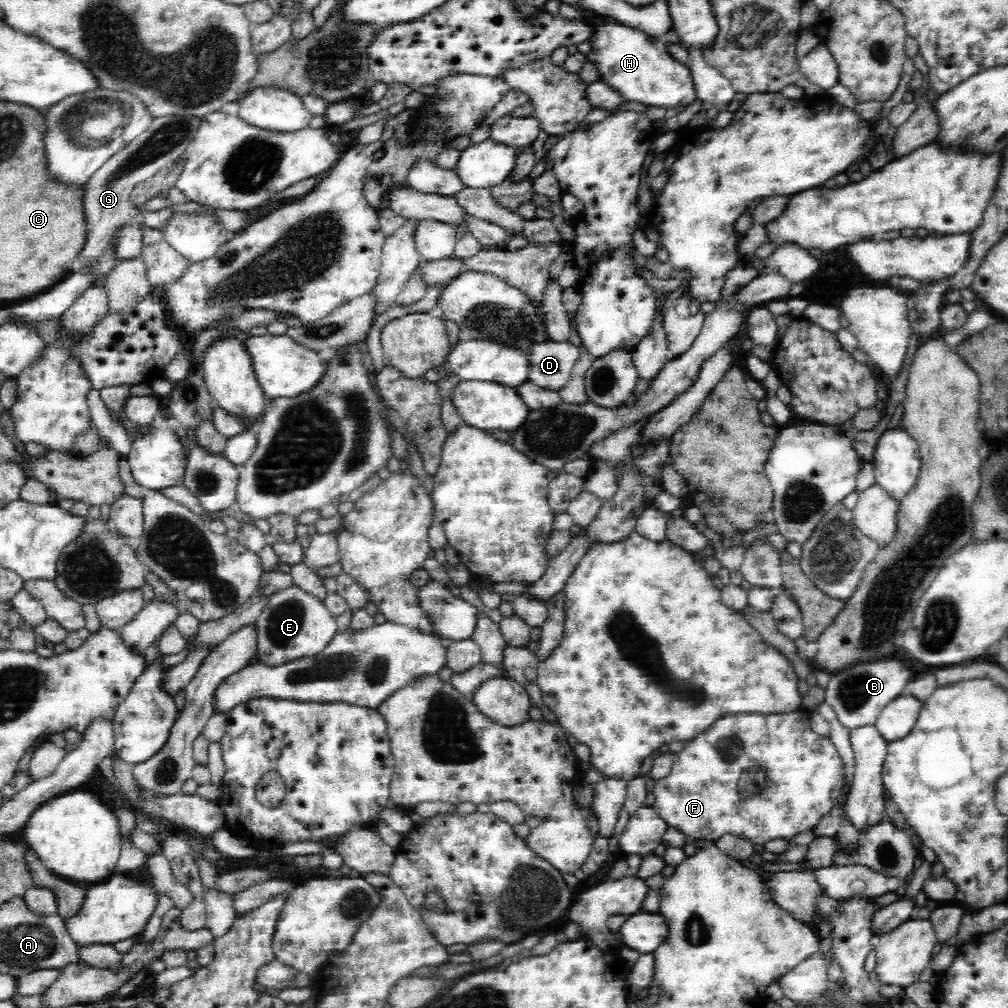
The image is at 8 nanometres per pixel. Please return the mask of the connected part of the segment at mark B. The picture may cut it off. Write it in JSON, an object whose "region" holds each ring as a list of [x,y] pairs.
{"region":[[[878,658],[876,661],[856,663],[830,674],[824,700],[834,709],[841,727],[851,731],[856,727],[874,725],[882,709],[902,694],[908,680],[910,680],[910,670],[894,658],[888,660]]]}

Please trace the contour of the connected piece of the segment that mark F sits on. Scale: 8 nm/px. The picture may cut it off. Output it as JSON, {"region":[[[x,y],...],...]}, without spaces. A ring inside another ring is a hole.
{"region":[[[809,712],[728,714],[686,742],[681,752],[673,755],[670,774],[655,781],[655,802],[652,807],[669,827],[677,828],[682,834],[697,840],[707,840],[708,844],[714,844],[725,834],[730,834],[744,837],[752,846],[764,846],[776,838],[788,841],[797,834],[813,831],[822,817],[837,806],[844,785],[844,765],[836,745],[830,738],[812,730]],[[750,766],[764,766],[766,784],[760,794],[742,798],[738,781]]]}

